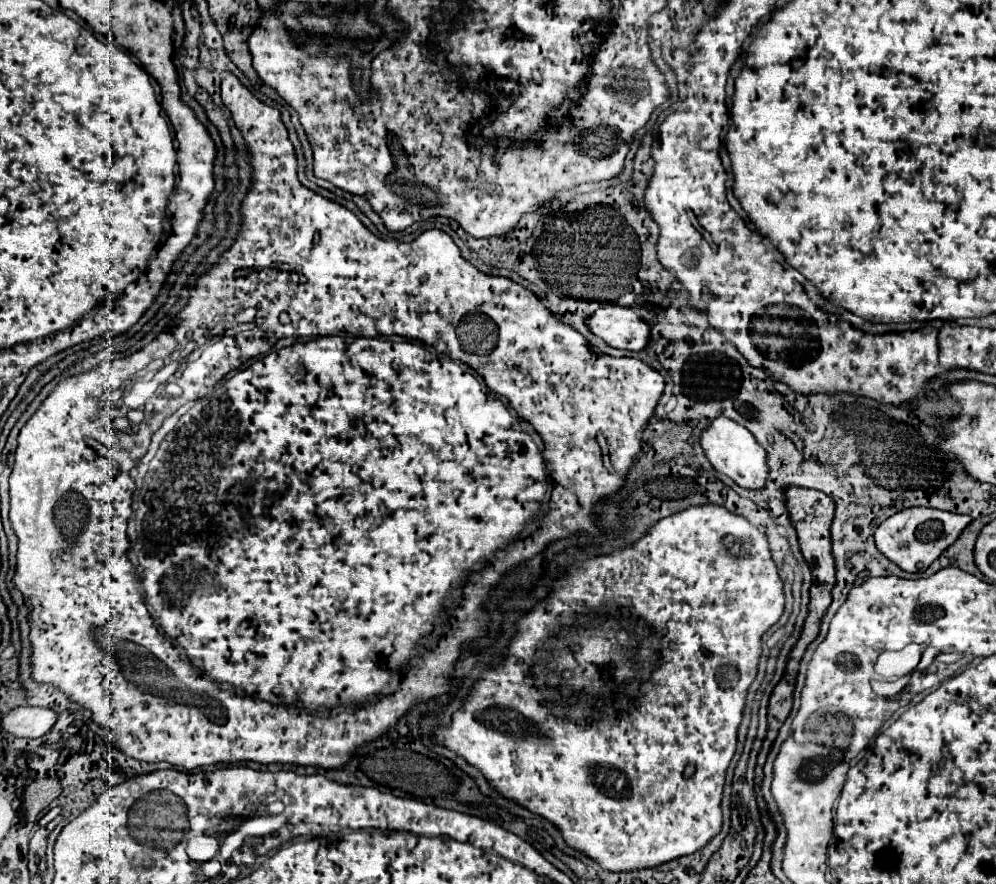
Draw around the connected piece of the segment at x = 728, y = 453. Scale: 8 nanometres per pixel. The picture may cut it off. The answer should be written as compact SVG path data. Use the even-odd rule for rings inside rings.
M716 418L710 428L706 428L706 432L702 434L702 448L710 460L710 464L730 476L740 488L748 488L748 490L758 490L766 486L768 480L768 464L766 464L766 450L756 444L756 438L752 436L750 430L746 430L744 426L732 422L730 418Z

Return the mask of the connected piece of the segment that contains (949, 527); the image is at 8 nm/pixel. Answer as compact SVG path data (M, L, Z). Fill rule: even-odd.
M908 508L894 516L890 516L878 530L874 532L878 550L898 564L906 572L924 572L948 546L952 546L962 530L972 522L970 516L934 510L934 508Z

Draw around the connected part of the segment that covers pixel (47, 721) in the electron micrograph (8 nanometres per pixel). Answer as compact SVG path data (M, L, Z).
M18 706L2 718L2 728L12 736L40 738L56 724L58 714L44 706Z

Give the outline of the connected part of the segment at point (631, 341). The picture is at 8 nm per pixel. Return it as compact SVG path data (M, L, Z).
M616 304L600 306L586 318L586 326L608 346L630 352L640 352L650 338L650 326L642 322L632 308L622 308Z

